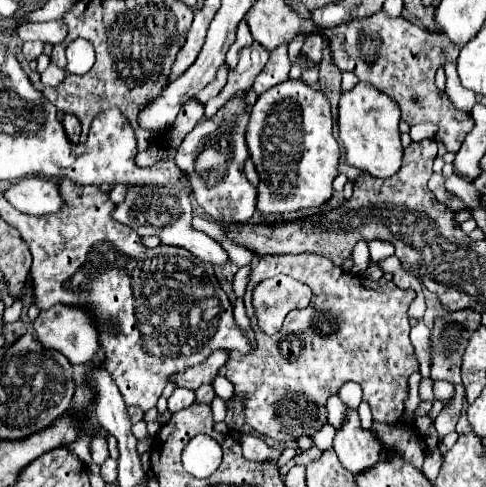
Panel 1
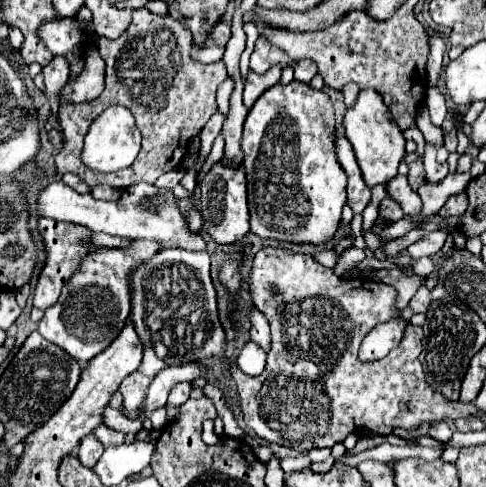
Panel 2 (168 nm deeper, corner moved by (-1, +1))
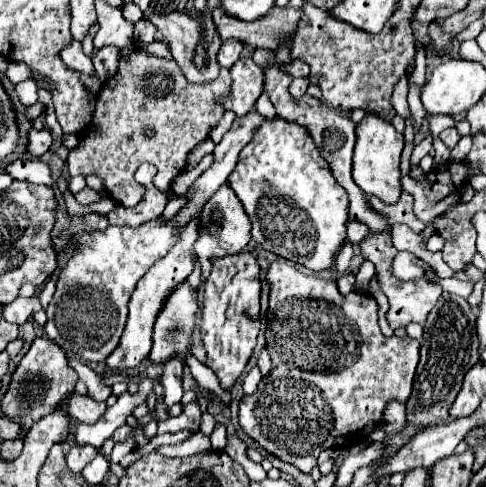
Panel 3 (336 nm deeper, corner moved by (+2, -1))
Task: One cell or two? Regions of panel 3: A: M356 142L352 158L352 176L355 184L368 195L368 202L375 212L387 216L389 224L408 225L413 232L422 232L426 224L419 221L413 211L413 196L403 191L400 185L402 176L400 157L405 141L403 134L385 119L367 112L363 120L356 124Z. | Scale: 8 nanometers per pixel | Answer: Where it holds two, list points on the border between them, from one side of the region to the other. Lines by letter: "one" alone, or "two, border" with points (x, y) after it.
A: two, border (401, 189), (397, 200), (391, 203), (384, 202), (375, 195), (368, 196)

